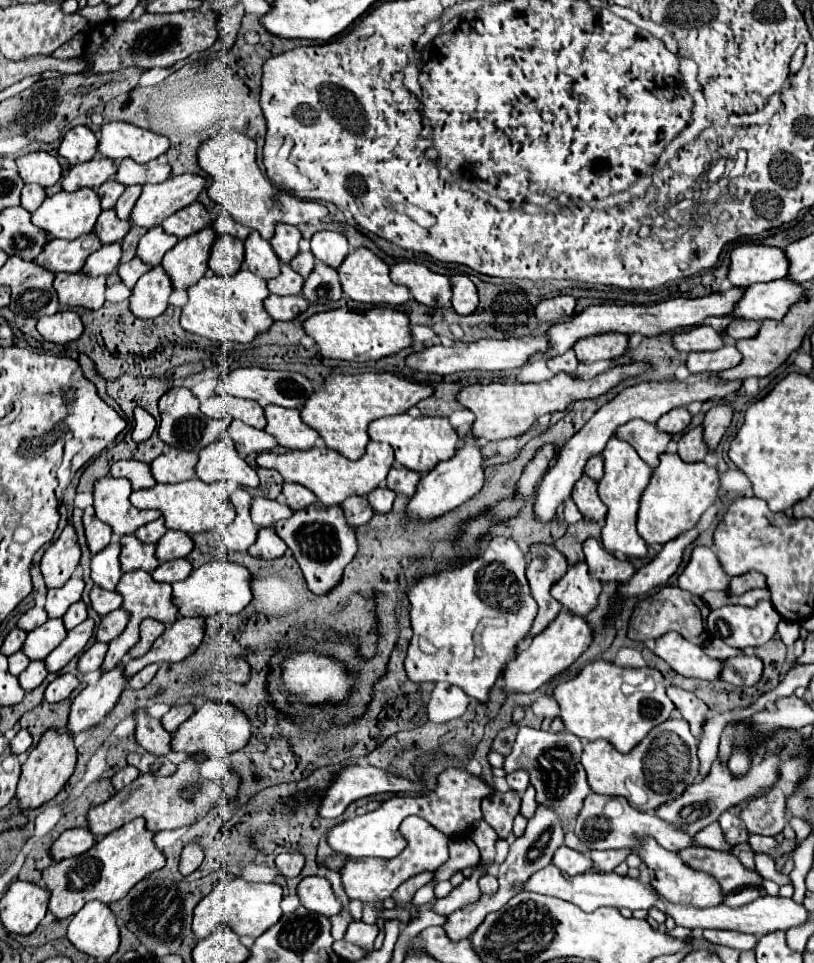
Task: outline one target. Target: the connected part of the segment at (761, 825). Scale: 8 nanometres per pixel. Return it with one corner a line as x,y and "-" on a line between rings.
779,787
765,793
761,799
753,799
739,813
745,829
757,835
777,835
785,827
785,797

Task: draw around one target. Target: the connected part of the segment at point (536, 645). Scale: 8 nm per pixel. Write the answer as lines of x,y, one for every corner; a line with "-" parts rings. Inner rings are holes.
569,611
559,613
559,617
543,631
539,633
529,647
519,649
517,657
507,663
503,677
505,677
505,691
507,693
531,693
545,685
549,679
555,675
563,673
569,669
571,663
577,661
577,657
591,645
593,633
585,617
581,615
571,615

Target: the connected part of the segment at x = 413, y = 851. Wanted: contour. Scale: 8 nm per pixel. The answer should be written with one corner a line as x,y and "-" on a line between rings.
407,817
401,823
401,833
407,839
407,849
393,857
393,859
351,859
345,865
345,871
341,871
341,881
345,887
345,893
349,895
349,899
359,899
365,903
365,909
362,913
362,921
365,923
375,923
377,913
381,911
379,905
383,899
391,897
391,893
405,883
407,879
429,871
435,873
439,865
443,865
447,861
447,841
445,835
441,835
433,825
429,825
425,819
421,817

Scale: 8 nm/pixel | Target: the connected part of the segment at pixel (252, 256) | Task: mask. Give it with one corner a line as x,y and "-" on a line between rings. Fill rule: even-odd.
251,231
251,235
245,239
245,265
251,273
263,279
277,277
281,267
269,241
265,241
257,231

